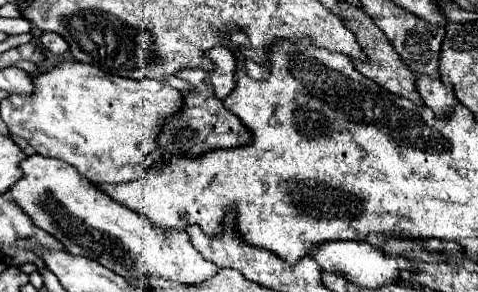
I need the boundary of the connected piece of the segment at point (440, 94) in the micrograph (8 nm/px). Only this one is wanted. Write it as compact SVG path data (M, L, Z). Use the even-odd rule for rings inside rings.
M416 75L416 89L418 89L420 97L424 99L424 103L426 103L438 117L446 115L446 113L458 103L456 97L454 97L452 85L444 85L440 79Z

